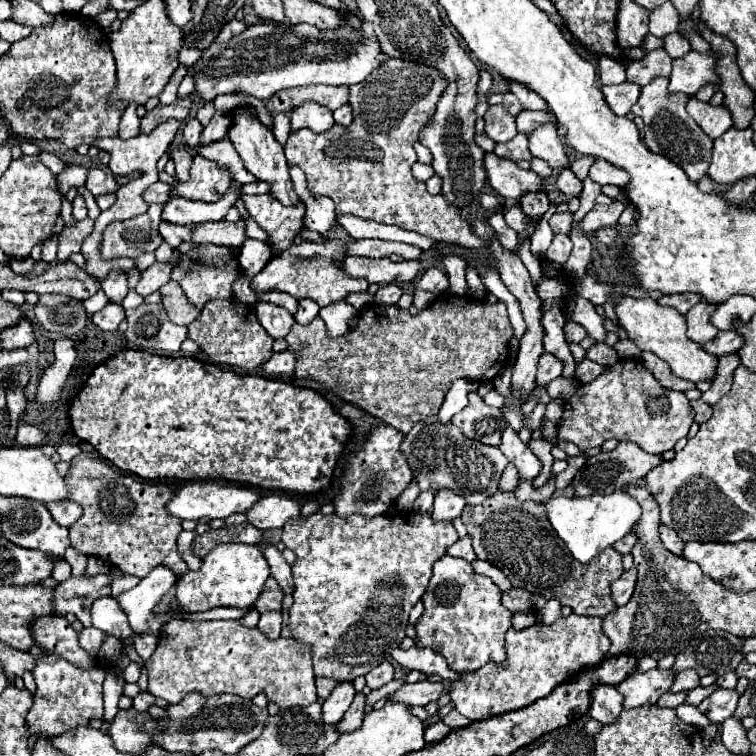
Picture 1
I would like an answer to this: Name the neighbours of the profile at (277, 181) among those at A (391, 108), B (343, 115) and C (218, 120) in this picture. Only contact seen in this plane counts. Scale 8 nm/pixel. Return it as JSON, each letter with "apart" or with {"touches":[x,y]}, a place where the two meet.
{"A":{"touches":[285,156]},"B":"apart","C":{"touches":[230,125]}}

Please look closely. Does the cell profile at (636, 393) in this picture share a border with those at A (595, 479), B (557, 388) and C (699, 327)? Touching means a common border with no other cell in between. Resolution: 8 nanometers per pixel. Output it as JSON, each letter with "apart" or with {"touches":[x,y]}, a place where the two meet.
{"A":{"touches":[640,447]},"B":{"touches":[573,392]},"C":"apart"}

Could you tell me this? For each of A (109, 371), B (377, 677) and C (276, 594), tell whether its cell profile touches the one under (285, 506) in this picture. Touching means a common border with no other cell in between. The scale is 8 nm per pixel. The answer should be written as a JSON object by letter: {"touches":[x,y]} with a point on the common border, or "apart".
{"A":{"touches":[281,492]},"B":"apart","C":"apart"}

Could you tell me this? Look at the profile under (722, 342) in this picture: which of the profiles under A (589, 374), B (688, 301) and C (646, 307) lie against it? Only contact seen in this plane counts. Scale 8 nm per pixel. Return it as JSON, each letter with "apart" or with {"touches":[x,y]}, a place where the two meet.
{"A":"apart","B":"apart","C":{"touches":[709,352]}}

